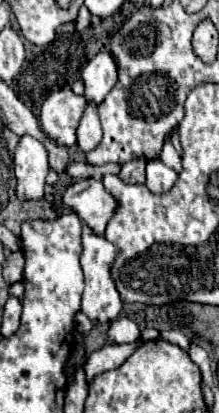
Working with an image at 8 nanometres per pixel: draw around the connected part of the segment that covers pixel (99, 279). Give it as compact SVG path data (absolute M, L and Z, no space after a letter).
M84 226L82 230L82 256L80 256L80 266L84 270L84 296L82 296L82 312L92 320L92 324L106 324L112 322L120 310L122 310L122 298L116 290L114 278L110 274L112 262L116 260L116 246L112 246L112 242L108 242L104 236L92 234L92 230L88 226Z

